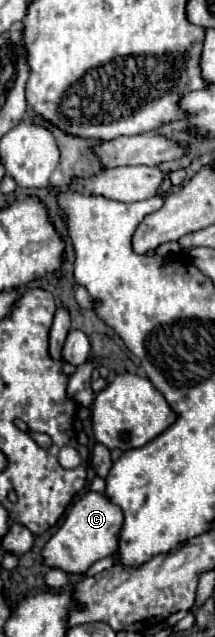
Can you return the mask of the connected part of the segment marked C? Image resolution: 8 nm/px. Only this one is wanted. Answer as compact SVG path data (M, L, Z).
M87 491L73 503L71 511L67 513L63 525L57 533L43 545L41 549L41 563L51 569L63 569L65 573L83 573L95 561L109 557L117 549L117 533L123 523L123 513L111 499L103 493Z

